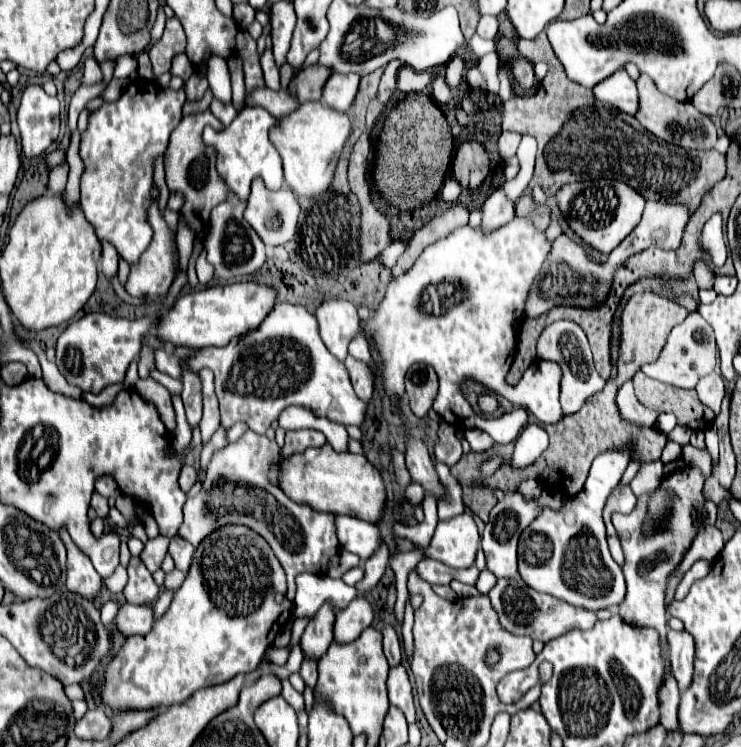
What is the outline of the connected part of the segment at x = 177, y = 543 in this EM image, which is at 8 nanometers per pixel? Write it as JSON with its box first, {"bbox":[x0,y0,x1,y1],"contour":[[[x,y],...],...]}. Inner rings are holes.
{"bbox":[169,535,195,573],"contour":[[[175,535],[175,537],[171,539],[169,553],[171,553],[173,561],[175,561],[175,567],[177,567],[179,571],[187,573],[187,571],[189,571],[189,567],[191,567],[191,561],[193,561],[195,547],[193,547],[193,545],[189,545],[185,539],[181,539],[179,535]]]}

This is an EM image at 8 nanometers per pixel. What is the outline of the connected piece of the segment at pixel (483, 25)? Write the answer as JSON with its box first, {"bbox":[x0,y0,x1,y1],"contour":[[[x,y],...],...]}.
{"bbox":[477,15,497,39],"contour":[[[483,15],[477,25],[477,35],[483,39],[495,39],[497,37],[497,17]]]}

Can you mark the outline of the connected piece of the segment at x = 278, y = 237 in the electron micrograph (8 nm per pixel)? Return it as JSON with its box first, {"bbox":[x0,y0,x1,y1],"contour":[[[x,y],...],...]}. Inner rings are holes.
{"bbox":[245,179,301,247],"contour":[[[255,179],[251,183],[251,195],[249,195],[247,209],[245,209],[245,221],[257,231],[257,235],[263,239],[265,245],[275,247],[275,245],[283,245],[283,243],[295,239],[299,213],[301,213],[301,207],[289,187],[283,187],[279,191],[269,191],[269,189],[265,189],[261,179]]]}

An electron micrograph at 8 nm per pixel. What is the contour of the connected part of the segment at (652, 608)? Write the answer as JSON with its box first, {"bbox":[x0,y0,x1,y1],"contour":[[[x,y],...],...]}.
{"bbox":[613,467,705,731],"contour":[[[683,467],[681,471],[669,475],[661,483],[661,489],[673,491],[675,499],[673,499],[673,509],[671,509],[667,523],[661,529],[657,529],[651,537],[645,537],[643,531],[641,531],[643,521],[647,519],[649,495],[639,497],[633,513],[629,513],[629,515],[615,513],[613,515],[613,525],[617,529],[617,535],[621,539],[621,547],[623,547],[623,553],[625,553],[623,575],[625,575],[625,581],[627,581],[627,595],[625,595],[623,603],[619,605],[619,615],[629,625],[657,629],[657,633],[661,637],[661,649],[665,653],[665,681],[663,681],[661,691],[659,691],[659,703],[661,703],[661,725],[667,731],[679,729],[677,707],[679,707],[681,693],[677,689],[677,681],[671,673],[671,665],[669,665],[669,651],[667,651],[667,637],[665,637],[667,635],[667,619],[669,619],[667,611],[665,611],[665,585],[667,585],[667,579],[673,573],[673,569],[679,565],[679,561],[683,559],[683,555],[691,547],[699,527],[703,525],[701,523],[703,483],[705,483],[705,477],[695,467]]]}

